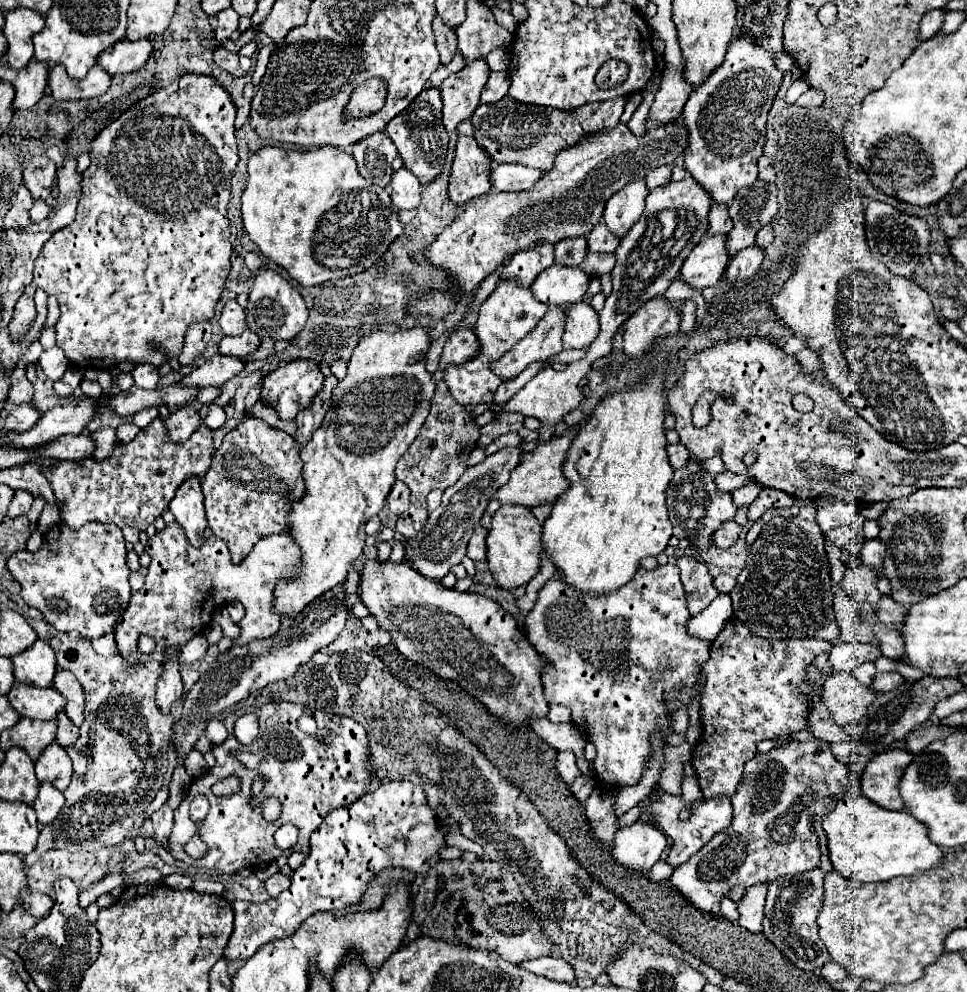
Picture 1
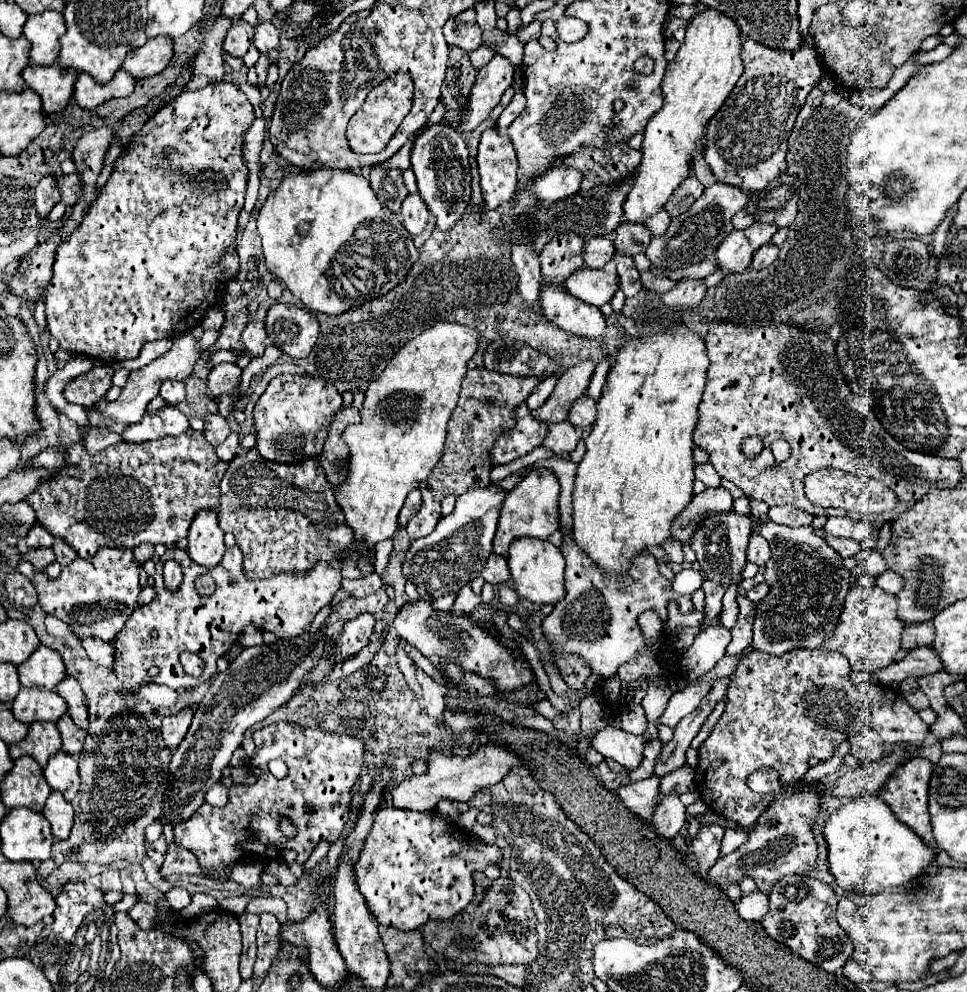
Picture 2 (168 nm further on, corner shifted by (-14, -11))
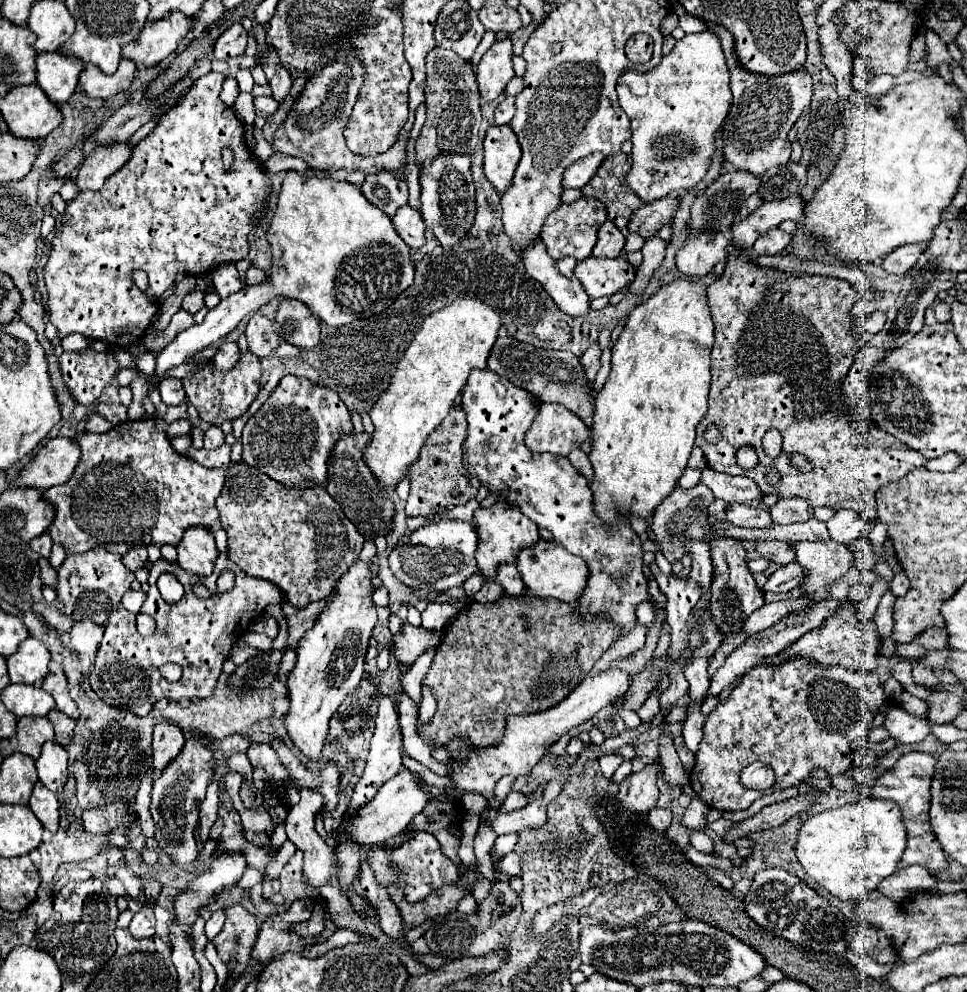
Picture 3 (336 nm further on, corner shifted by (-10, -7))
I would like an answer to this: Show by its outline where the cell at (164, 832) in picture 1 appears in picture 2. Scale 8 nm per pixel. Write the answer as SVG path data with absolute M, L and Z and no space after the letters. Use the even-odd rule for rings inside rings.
M175 841L167 847L167 857L161 865L161 877L169 875L201 875L201 869L197 865L197 859L191 855L191 851L183 851Z

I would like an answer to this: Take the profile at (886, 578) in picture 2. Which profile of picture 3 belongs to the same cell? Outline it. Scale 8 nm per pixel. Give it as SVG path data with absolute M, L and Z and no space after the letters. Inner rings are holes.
M903 571L893 577L893 581L891 581L891 591L893 591L897 597L899 597L899 595L905 595L905 593L909 591L909 579L907 579L907 575L905 575Z

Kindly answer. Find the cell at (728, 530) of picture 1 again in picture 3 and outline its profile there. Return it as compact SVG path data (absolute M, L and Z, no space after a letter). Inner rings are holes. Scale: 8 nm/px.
M757 541L757 551L771 559L773 563L781 563L787 565L791 561L795 561L795 551L791 551L791 543L783 543L783 541Z

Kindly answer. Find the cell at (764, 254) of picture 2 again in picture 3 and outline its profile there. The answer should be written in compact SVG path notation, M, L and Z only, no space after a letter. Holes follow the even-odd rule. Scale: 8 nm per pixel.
M779 227L777 229L771 229L767 231L765 235L761 235L755 245L753 245L753 253L755 255L777 255L781 253L791 241L791 235L781 231Z

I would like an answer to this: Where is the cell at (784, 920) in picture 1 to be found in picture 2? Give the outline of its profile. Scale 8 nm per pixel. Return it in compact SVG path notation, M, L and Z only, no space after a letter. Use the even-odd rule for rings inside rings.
M787 875L771 887L771 911L763 919L765 931L779 943L785 943L801 959L815 963L825 973L837 973L853 953L849 937L839 929L835 919L837 897L831 885L803 875Z

